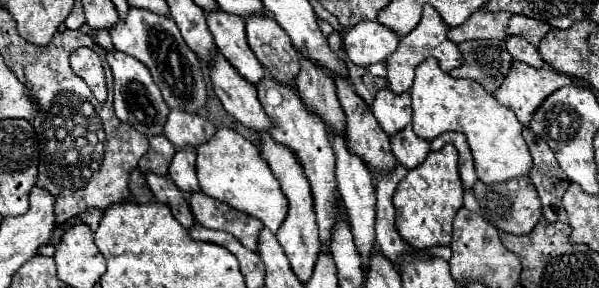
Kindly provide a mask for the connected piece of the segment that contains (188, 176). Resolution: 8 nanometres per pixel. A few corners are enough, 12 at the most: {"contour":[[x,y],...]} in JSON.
{"contour":[[195,148],[177,150],[169,178],[185,192],[199,192]]}

